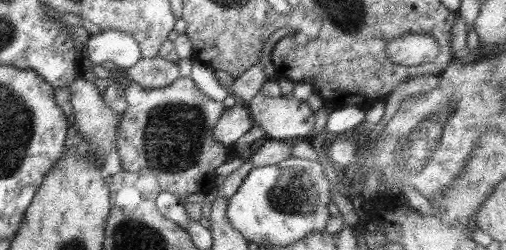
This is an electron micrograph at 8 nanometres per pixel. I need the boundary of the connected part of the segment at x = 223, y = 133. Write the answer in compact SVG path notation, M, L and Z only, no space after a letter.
M236 102L231 108L226 108L212 129L215 142L231 149L243 134L253 125L247 107Z

